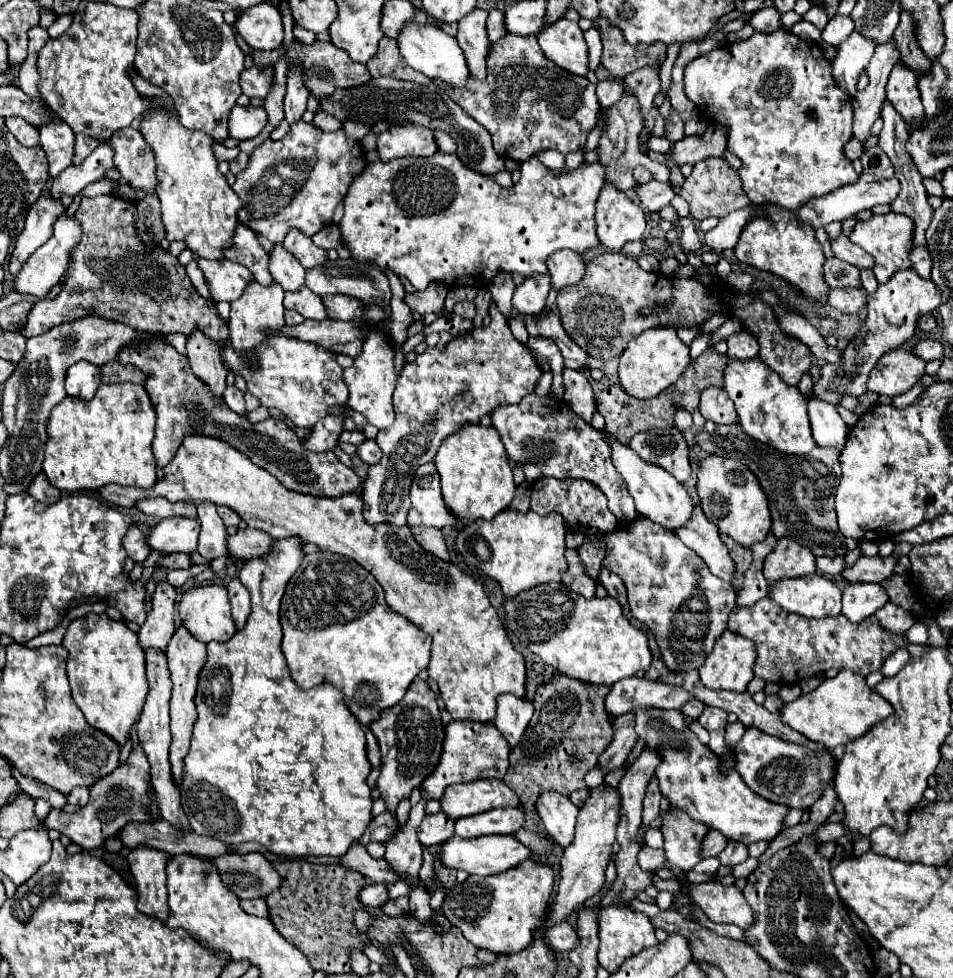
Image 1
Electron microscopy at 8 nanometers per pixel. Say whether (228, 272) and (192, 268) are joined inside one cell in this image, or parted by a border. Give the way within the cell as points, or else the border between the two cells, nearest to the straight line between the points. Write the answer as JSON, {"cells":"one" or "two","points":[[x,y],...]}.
{"cells":"two","points":[[198,262],[198,265],[202,270],[202,273],[204,273],[204,277],[206,279],[208,289],[210,290],[213,301]]}

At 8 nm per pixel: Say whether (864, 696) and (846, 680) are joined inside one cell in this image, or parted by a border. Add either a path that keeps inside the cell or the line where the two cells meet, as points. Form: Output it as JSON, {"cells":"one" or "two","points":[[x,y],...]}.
{"cells":"one","points":[[857,688]]}

